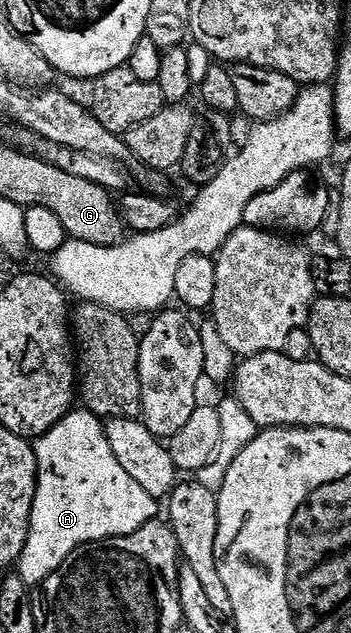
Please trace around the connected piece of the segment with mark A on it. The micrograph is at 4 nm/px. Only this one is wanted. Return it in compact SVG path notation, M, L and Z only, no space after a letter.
M68 411L57 426L34 440L33 446L39 479L36 482L27 540L17 564L17 573L28 587L38 588L66 561L69 553L73 553L78 547L96 543L99 539L112 539L133 533L160 514L161 507L156 499L149 497L149 493L145 493L145 489L141 489L141 485L137 485L137 481L133 481L133 477L129 477L129 473L121 469L117 457L113 457L104 420L92 411Z

